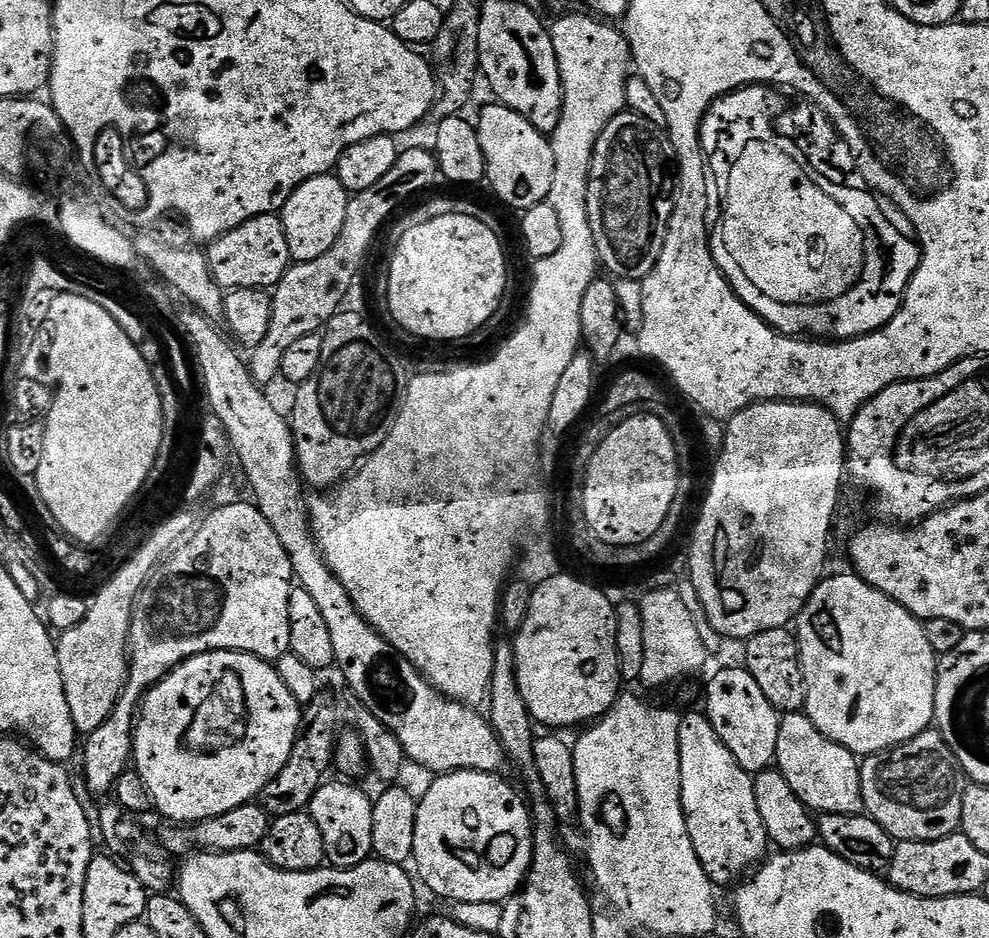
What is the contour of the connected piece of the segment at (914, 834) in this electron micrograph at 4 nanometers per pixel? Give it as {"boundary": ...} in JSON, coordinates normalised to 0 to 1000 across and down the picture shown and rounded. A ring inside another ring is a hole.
{"boundary":[[[939,778],[928,783],[926,788],[921,789],[918,793],[912,793],[908,797],[901,799],[898,802],[888,802],[885,806],[873,807],[870,816],[870,837],[872,838],[872,851],[874,852],[874,866],[881,870],[884,876],[888,876],[888,881],[892,881],[892,885],[896,885],[896,889],[900,889],[902,894],[907,898],[915,896],[951,896],[958,891],[964,890],[970,884],[971,873],[973,872],[973,851],[975,850],[976,837],[973,833],[973,823],[969,818],[963,802],[959,797],[958,791],[952,787],[949,778]]]}

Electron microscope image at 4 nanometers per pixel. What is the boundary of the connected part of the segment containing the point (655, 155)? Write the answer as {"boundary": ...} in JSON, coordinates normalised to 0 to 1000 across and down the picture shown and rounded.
{"boundary":[[[632,117],[616,130],[613,139],[609,139],[597,177],[595,227],[606,280],[610,285],[612,281],[620,290],[620,295],[650,301],[661,288],[665,271],[669,271],[669,258],[673,258],[673,245],[681,224],[685,187],[684,161],[668,133],[653,130],[653,126],[645,120]]]}

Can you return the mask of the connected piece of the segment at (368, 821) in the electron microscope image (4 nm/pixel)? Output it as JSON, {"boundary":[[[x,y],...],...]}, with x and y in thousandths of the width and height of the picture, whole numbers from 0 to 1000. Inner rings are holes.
{"boundary":[[[340,832],[337,836],[328,834],[317,846],[315,854],[309,862],[317,876],[322,876],[322,885],[326,885],[326,898],[331,920],[338,925],[357,925],[368,921],[377,912],[376,899],[378,898],[378,868],[376,867],[377,850],[371,849],[364,840],[356,836],[347,836]]]}

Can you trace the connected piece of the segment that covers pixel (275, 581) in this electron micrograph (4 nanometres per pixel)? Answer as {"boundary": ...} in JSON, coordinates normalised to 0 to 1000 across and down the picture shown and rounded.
{"boundary":[[[251,535],[226,537],[216,543],[200,563],[201,559],[151,614],[138,640],[129,677],[129,726],[125,729],[111,765],[107,765],[107,770],[103,770],[103,774],[99,774],[99,778],[95,778],[83,793],[85,832],[93,844],[112,845],[121,826],[130,822],[134,809],[138,765],[146,748],[146,741],[162,725],[167,725],[181,708],[209,695],[248,695],[263,704],[278,706],[295,693],[293,633],[297,626],[297,615],[293,595],[285,578],[281,578],[277,561],[269,557],[258,536]]]}

